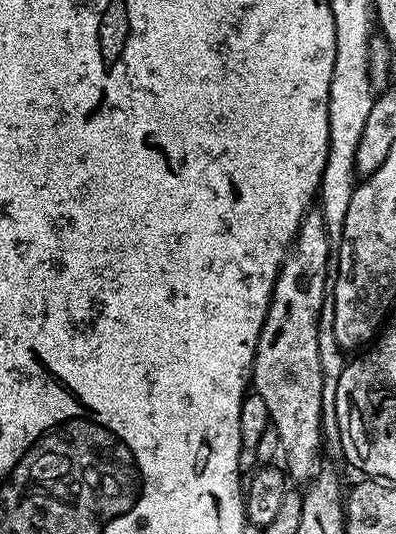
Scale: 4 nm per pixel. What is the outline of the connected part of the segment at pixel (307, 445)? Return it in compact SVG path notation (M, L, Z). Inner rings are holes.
M314 208L305 214L298 234L287 253L282 267L278 270L278 279L270 297L268 316L256 344L254 372L252 375L253 393L259 394L268 407L270 425L276 428L280 436L281 461L291 479L301 484L309 483L318 473L322 462L322 369L320 368L320 348L318 347L318 313L324 304L324 288L328 285L326 265L332 262L332 243L326 235L321 209Z

